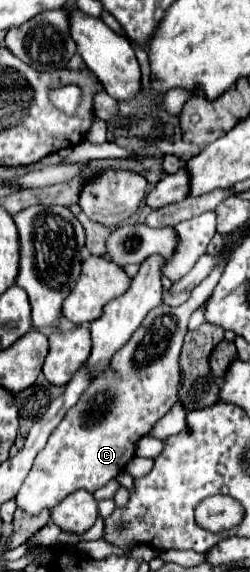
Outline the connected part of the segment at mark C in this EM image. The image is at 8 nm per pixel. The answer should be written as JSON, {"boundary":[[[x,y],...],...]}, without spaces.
{"boundary":[[[234,248],[224,252],[220,264],[210,272],[210,276],[206,280],[202,280],[192,290],[190,298],[182,306],[172,308],[168,304],[160,304],[152,312],[148,312],[148,316],[138,326],[138,330],[130,336],[130,340],[112,356],[110,366],[90,382],[90,386],[84,390],[84,394],[80,396],[76,406],[64,416],[64,420],[58,424],[58,428],[50,434],[46,448],[38,452],[38,456],[36,456],[18,496],[16,496],[18,508],[26,510],[28,514],[38,514],[42,508],[54,508],[58,502],[62,502],[68,494],[72,494],[76,490],[96,492],[98,488],[106,486],[120,472],[126,470],[128,462],[132,458],[136,458],[136,444],[140,442],[140,438],[148,436],[150,430],[154,428],[154,424],[166,412],[170,412],[170,408],[176,402],[176,394],[178,394],[176,384],[178,384],[178,376],[180,376],[178,356],[180,356],[184,334],[188,330],[186,326],[188,326],[190,314],[208,300],[208,296],[212,294],[214,286],[218,284],[218,280],[222,276],[224,266],[232,252],[234,252]]]}

